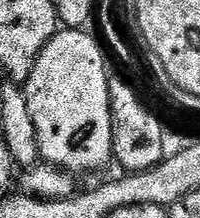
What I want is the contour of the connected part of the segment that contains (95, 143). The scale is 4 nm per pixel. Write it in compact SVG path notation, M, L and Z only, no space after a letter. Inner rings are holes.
M62 29L44 45L36 67L24 85L28 112L36 127L39 156L47 164L62 168L71 173L78 171L94 171L113 156L112 121L110 120L110 80L106 75L106 59L104 47L97 38L93 39L86 29Z

